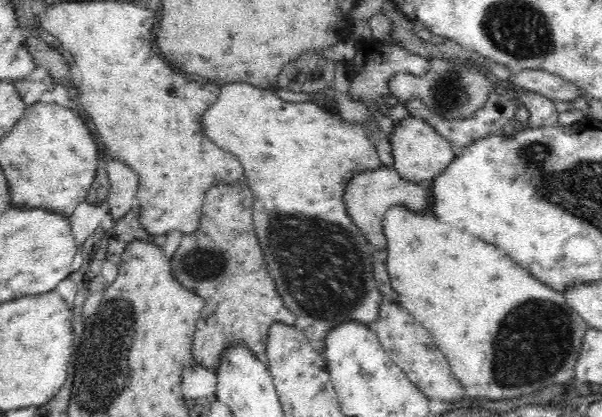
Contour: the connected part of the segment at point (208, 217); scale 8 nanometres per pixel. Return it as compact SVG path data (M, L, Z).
M242 179L229 185L218 183L212 186L205 194L200 226L194 232L183 235L179 247L169 260L172 276L176 277L176 280L184 284L186 288L192 288L194 292L198 292L198 296L202 296L206 302L204 312L196 324L192 352L194 352L196 364L212 368L215 372L218 372L220 368L222 351L238 342L252 349L256 358L268 366L266 345L270 326L276 322L292 326L296 321L296 316L284 306L284 300L274 286L274 280L264 262L262 248L256 240L257 234L252 220L253 200L250 187Z

